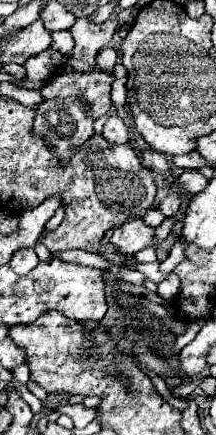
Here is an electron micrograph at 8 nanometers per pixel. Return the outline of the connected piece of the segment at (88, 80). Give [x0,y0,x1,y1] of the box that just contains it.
[40,72,114,118]

